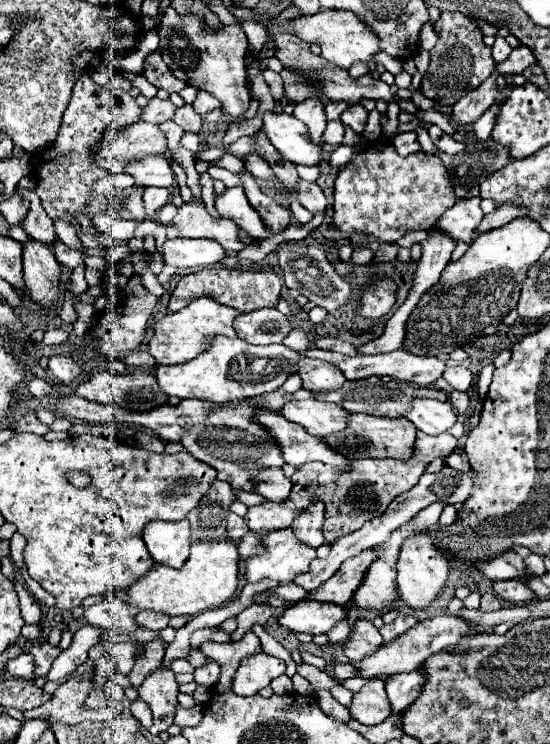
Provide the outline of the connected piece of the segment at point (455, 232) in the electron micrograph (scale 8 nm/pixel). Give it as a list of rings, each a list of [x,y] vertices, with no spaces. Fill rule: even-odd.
[[[480,197],[458,201],[452,209],[444,211],[444,215],[440,217],[438,221],[440,229],[444,229],[444,233],[448,233],[450,237],[456,237],[458,241],[472,243],[472,239],[476,237],[474,229],[484,217],[480,201],[482,201]]]

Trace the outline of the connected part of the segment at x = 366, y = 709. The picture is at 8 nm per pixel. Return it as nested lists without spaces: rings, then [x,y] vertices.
[[[368,681],[360,693],[354,693],[348,707],[350,715],[364,725],[378,725],[390,715],[390,705],[384,689],[384,681]]]

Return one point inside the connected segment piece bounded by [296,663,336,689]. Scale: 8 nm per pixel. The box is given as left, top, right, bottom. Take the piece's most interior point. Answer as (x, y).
(320, 679)

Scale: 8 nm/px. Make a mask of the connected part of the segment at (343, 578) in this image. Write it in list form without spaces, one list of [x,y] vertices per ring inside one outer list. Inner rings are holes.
[[[364,549],[360,555],[344,561],[340,565],[340,569],[334,573],[334,577],[330,577],[324,585],[320,585],[318,589],[310,591],[310,595],[306,599],[318,599],[318,601],[332,601],[338,605],[344,605],[348,601],[352,601],[352,595],[356,593],[356,589],[362,585],[362,581],[366,579],[366,571],[372,565],[372,561],[376,561],[376,549]]]

